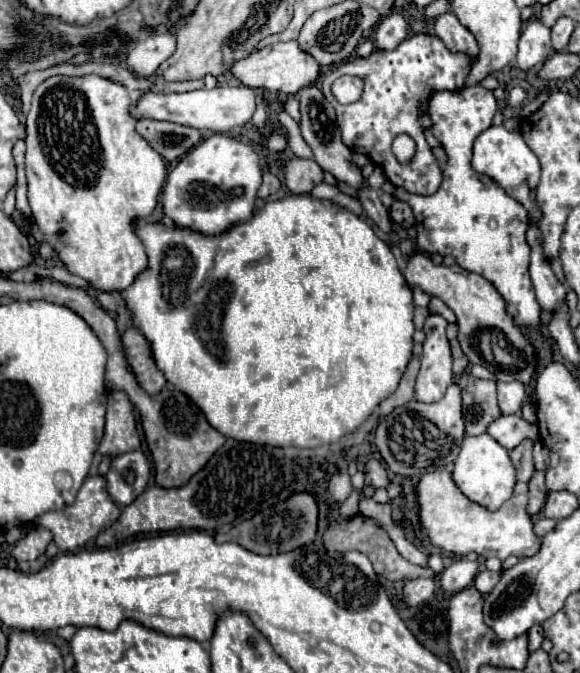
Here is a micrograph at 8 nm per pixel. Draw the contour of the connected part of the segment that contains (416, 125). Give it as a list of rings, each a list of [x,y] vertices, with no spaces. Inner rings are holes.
[[[421,32],[403,40],[395,50],[373,50],[367,58],[355,58],[341,64],[323,78],[323,94],[337,112],[343,142],[353,152],[371,158],[371,162],[383,170],[385,178],[393,186],[401,186],[413,194],[433,194],[443,176],[431,146],[425,140],[425,130],[431,128],[429,112],[421,114],[419,106],[421,102],[429,102],[433,92],[461,92],[471,66],[473,58],[469,54],[455,54],[443,46],[441,38]],[[343,74],[353,74],[363,80],[363,96],[347,106],[339,104],[331,94],[333,80]],[[399,132],[409,134],[417,144],[417,152],[409,164],[399,164],[391,154],[391,142]]]

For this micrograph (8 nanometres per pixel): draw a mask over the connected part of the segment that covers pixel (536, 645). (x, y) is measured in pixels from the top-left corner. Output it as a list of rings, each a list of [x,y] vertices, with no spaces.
[[[535,624],[531,630],[529,630],[529,650],[535,652],[541,648],[541,642],[543,642],[543,628],[539,624]]]

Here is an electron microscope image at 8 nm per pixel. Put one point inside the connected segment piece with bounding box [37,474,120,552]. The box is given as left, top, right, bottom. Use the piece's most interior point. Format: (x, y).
(71, 527)

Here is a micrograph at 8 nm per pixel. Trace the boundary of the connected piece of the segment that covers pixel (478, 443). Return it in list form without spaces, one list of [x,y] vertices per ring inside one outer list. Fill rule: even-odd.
[[[481,434],[481,436],[467,436],[461,444],[461,452],[453,464],[453,480],[459,486],[459,490],[473,502],[477,502],[479,506],[487,508],[487,510],[499,510],[499,506],[503,506],[503,502],[507,502],[507,498],[511,498],[513,494],[513,486],[517,482],[515,476],[515,466],[509,458],[509,452],[503,450],[503,446],[499,446],[499,442],[495,442],[495,438],[491,438],[489,434]]]

